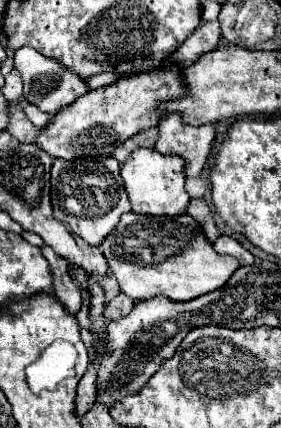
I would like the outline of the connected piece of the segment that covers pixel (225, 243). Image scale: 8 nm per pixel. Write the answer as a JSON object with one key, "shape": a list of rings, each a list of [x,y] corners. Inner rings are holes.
{"shape":[[[220,236],[216,242],[214,242],[214,250],[218,254],[230,254],[234,258],[240,260],[242,266],[248,266],[248,264],[254,264],[254,256],[232,236]]]}

